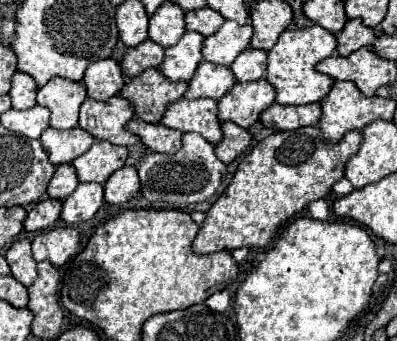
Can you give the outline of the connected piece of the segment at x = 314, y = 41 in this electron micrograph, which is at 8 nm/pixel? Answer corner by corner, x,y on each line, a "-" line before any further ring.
310,26
302,30
286,30
278,38
276,46
268,52
268,72
266,80
276,88
276,102
278,104
310,104
322,100
330,90
334,80
316,72
316,64
324,58
336,54
336,36
322,26

